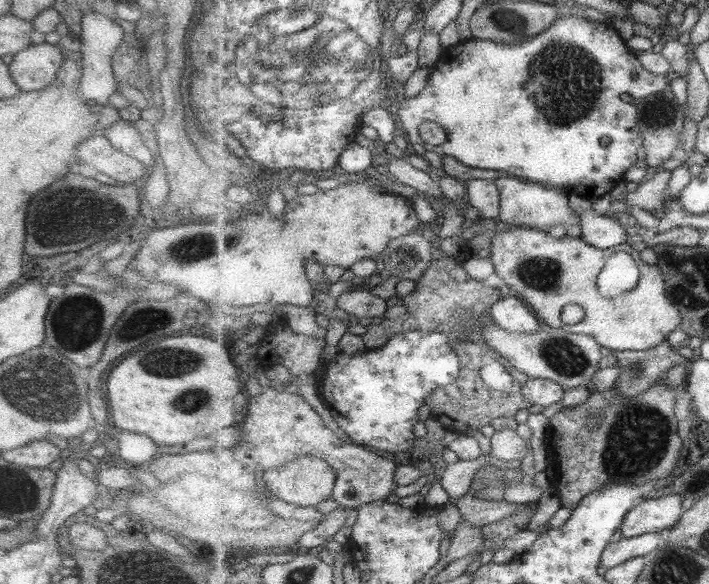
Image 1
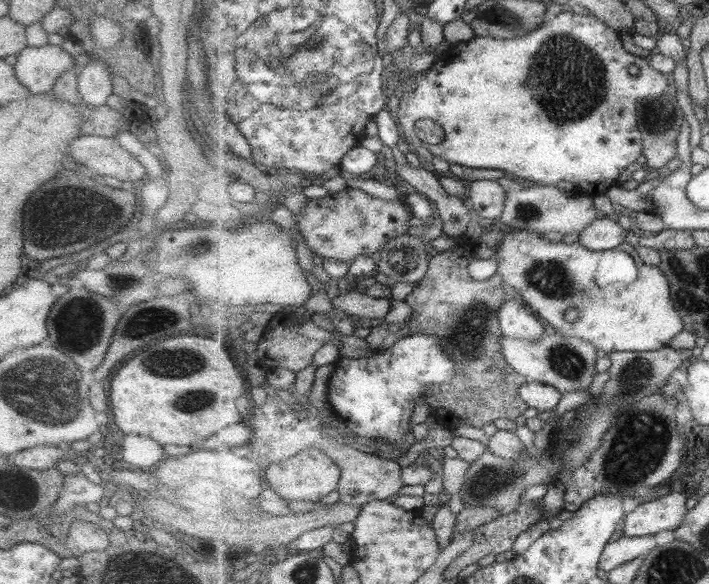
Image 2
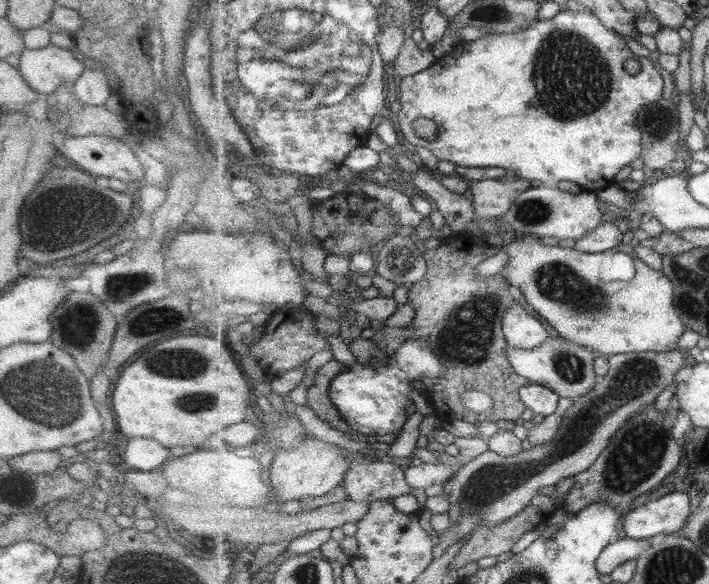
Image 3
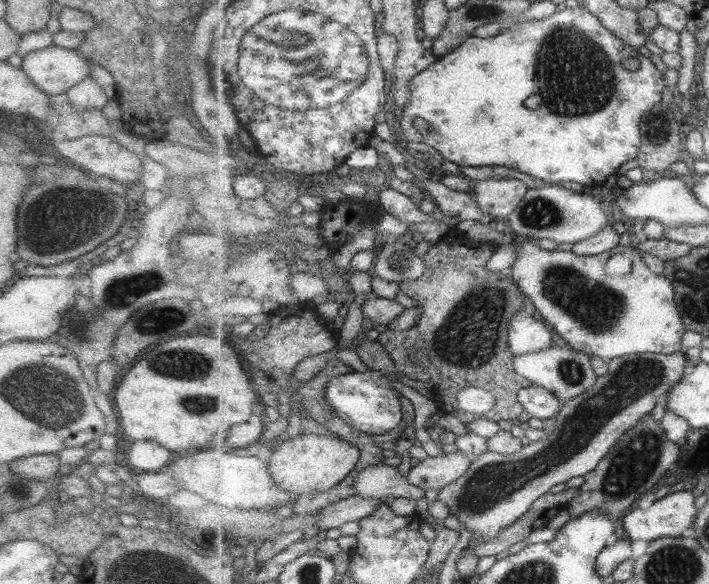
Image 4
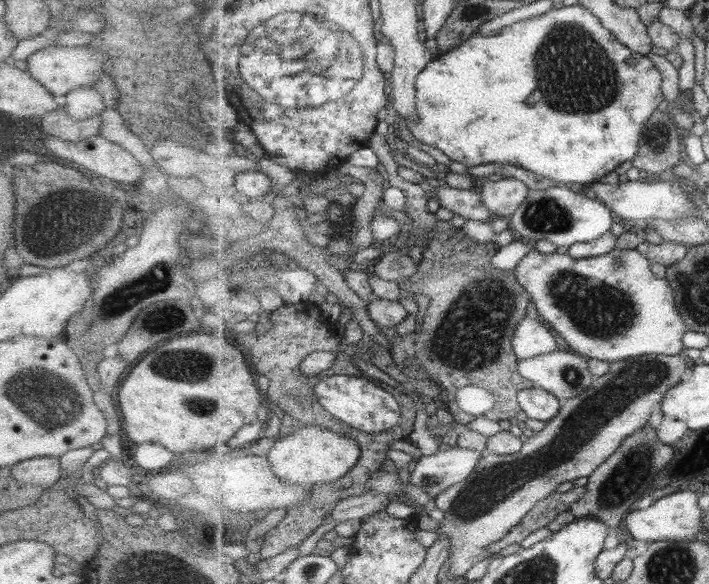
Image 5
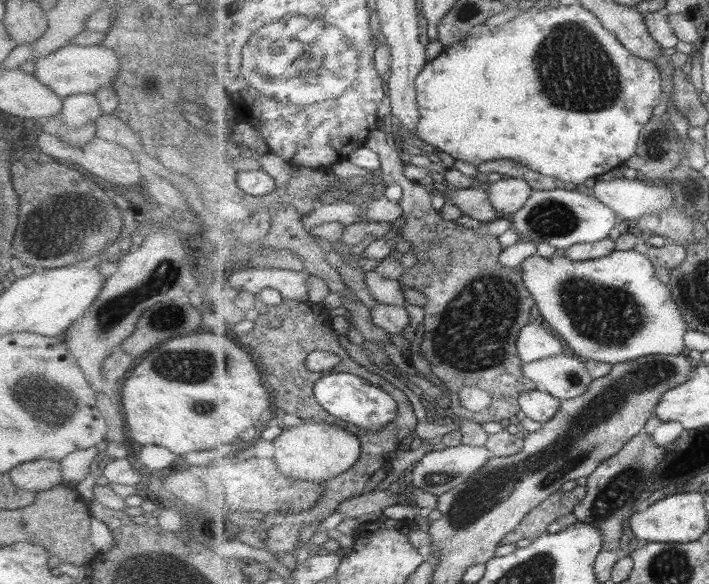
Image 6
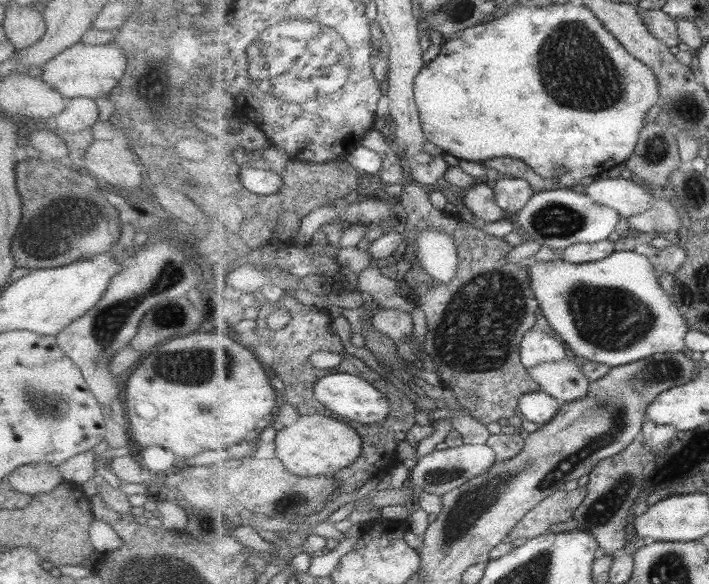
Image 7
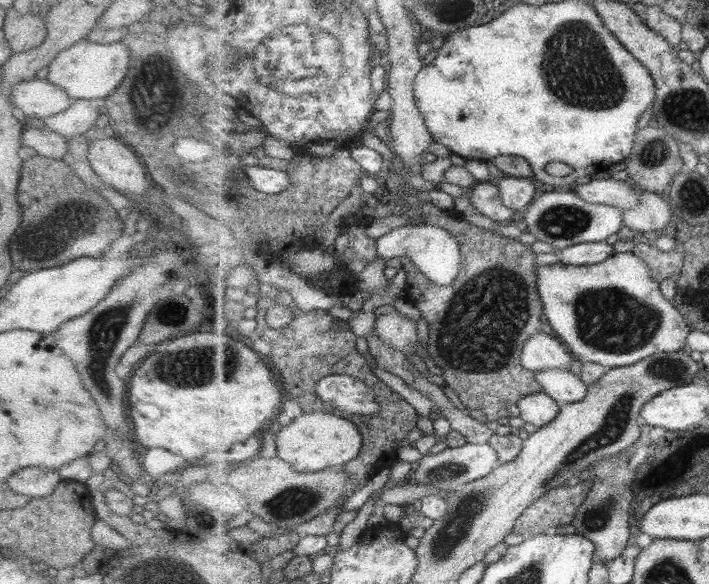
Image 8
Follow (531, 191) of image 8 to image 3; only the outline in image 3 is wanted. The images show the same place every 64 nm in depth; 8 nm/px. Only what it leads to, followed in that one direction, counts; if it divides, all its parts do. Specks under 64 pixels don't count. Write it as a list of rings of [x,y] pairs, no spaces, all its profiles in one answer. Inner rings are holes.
[[[519,179],[516,182],[505,180],[483,180],[475,181],[469,192],[477,218],[491,217],[501,220],[507,210],[513,206],[519,194],[525,193],[531,186],[529,182]]]

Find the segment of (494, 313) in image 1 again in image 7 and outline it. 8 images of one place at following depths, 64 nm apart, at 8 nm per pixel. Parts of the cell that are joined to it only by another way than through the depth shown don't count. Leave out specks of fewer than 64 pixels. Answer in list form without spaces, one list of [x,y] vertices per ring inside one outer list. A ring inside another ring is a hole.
[[[536,326],[525,336],[521,356],[523,364],[529,369],[553,360],[567,360],[572,354],[562,340],[555,340],[554,336]]]

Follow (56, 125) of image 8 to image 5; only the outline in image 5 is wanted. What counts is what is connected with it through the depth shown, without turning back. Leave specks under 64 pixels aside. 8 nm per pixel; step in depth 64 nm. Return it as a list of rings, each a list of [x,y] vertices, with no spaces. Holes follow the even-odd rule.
[[[93,87],[73,88],[65,95],[64,110],[73,121],[98,116],[104,105],[101,95]]]

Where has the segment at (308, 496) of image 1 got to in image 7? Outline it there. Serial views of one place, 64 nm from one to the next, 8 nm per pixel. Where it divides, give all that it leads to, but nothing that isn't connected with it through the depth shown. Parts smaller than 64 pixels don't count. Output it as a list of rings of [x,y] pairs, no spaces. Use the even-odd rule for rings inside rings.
[[[307,415],[287,427],[277,426],[275,456],[283,461],[287,471],[302,477],[337,475],[340,468],[357,462],[363,450],[362,436],[341,418]]]

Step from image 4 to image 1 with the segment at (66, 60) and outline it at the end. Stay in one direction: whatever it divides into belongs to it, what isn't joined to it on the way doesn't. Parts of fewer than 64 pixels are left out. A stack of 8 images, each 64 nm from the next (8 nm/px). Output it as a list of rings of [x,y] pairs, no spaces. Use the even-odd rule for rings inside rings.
[[[30,45],[12,56],[8,70],[13,83],[21,92],[45,88],[56,80],[64,56],[54,45]]]

